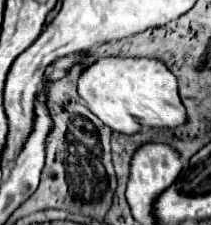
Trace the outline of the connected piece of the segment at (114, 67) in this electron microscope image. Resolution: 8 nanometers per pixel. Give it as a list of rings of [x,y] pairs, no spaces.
[[[106,57],[88,67],[78,79],[78,85],[82,85],[78,93],[88,103],[88,109],[111,129],[114,119],[126,119],[126,115],[146,127],[180,127],[188,119],[178,95],[176,77],[160,59]]]

